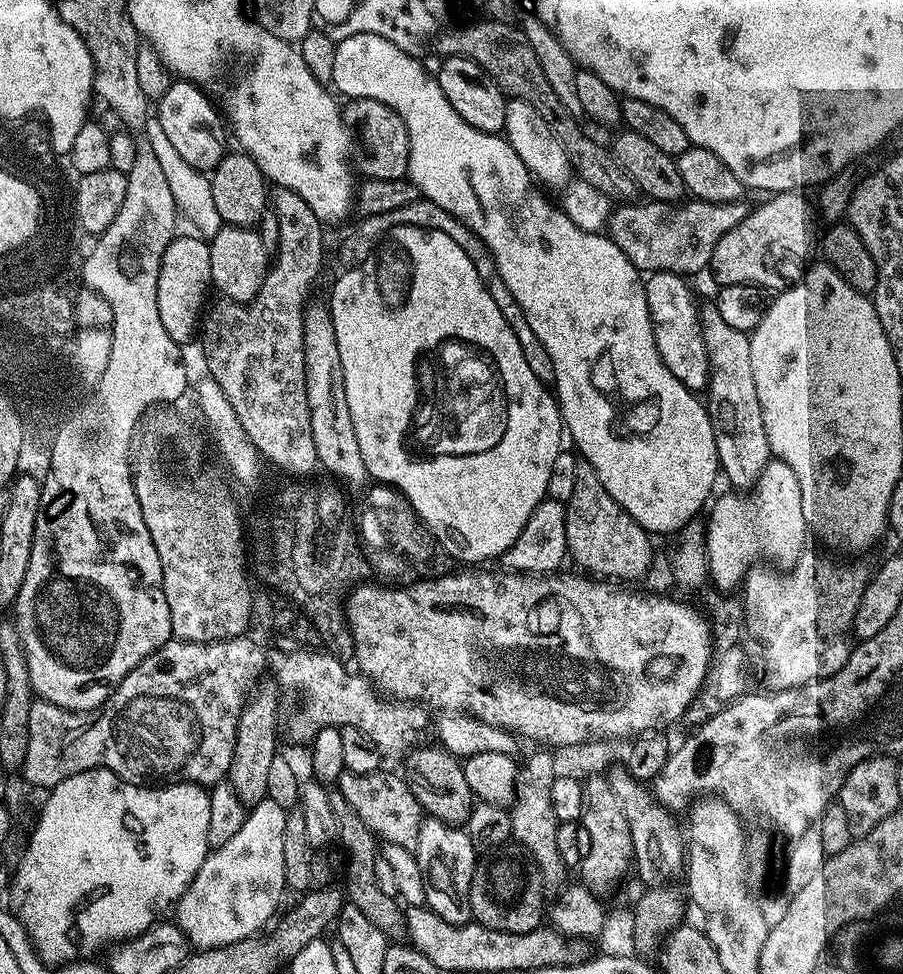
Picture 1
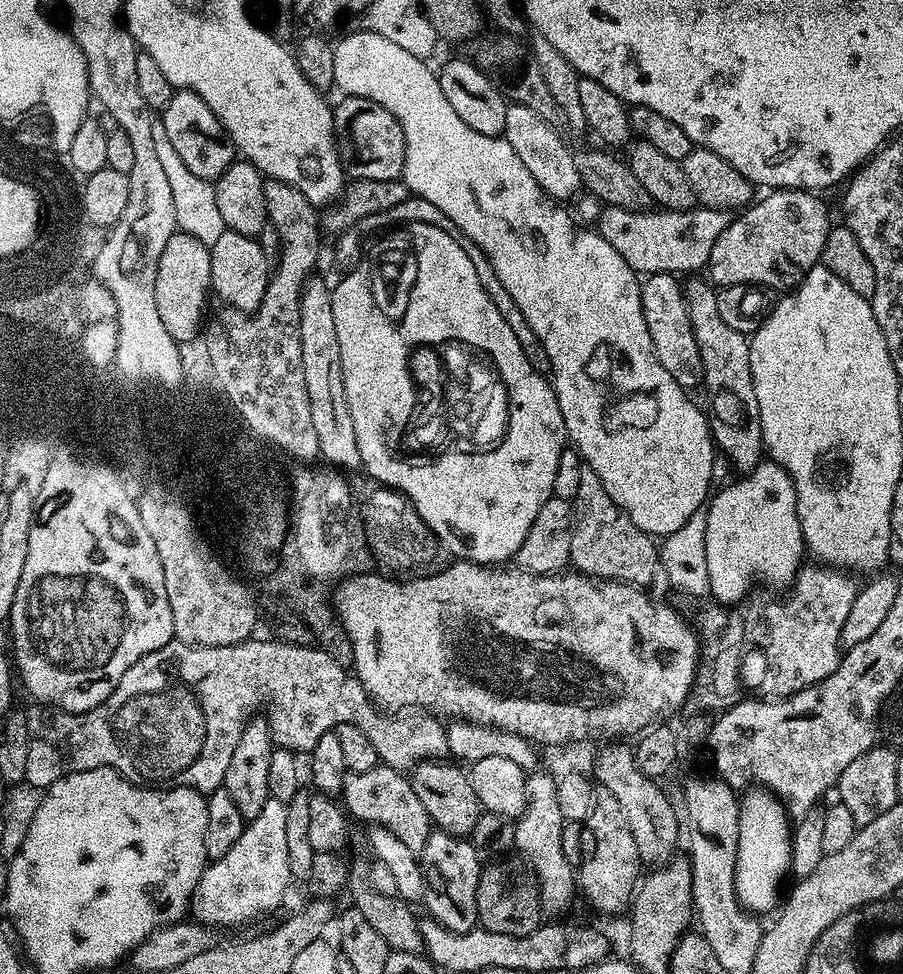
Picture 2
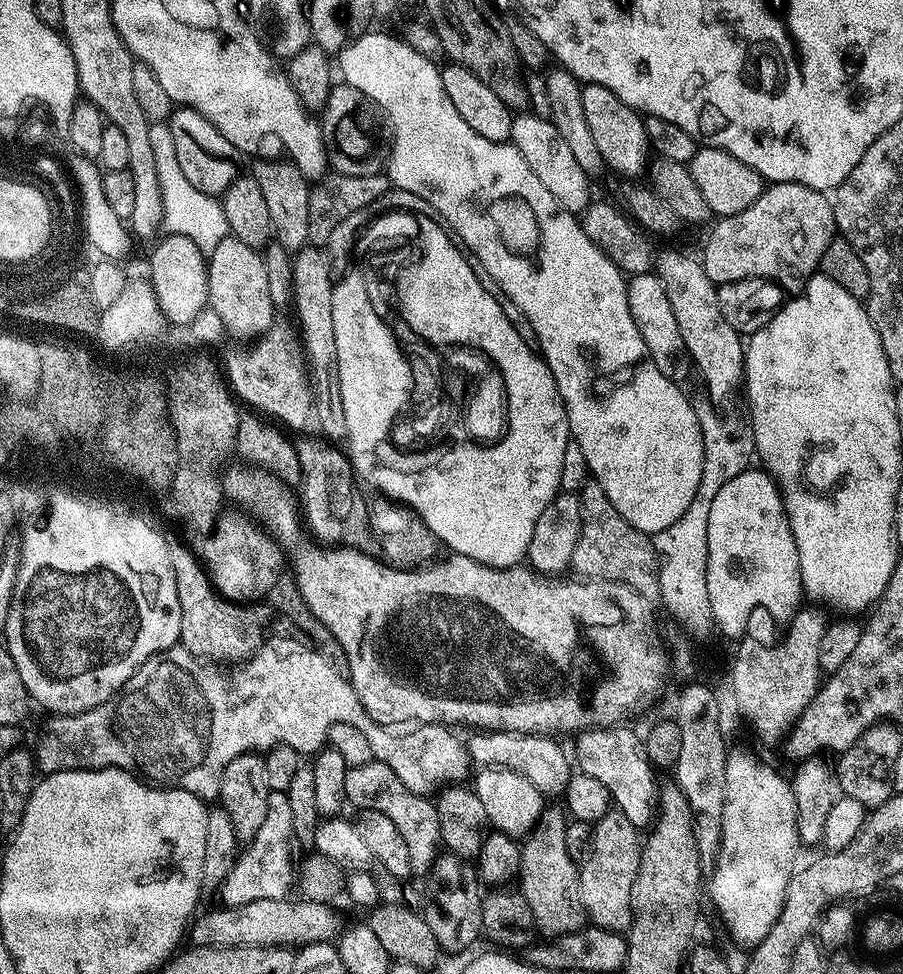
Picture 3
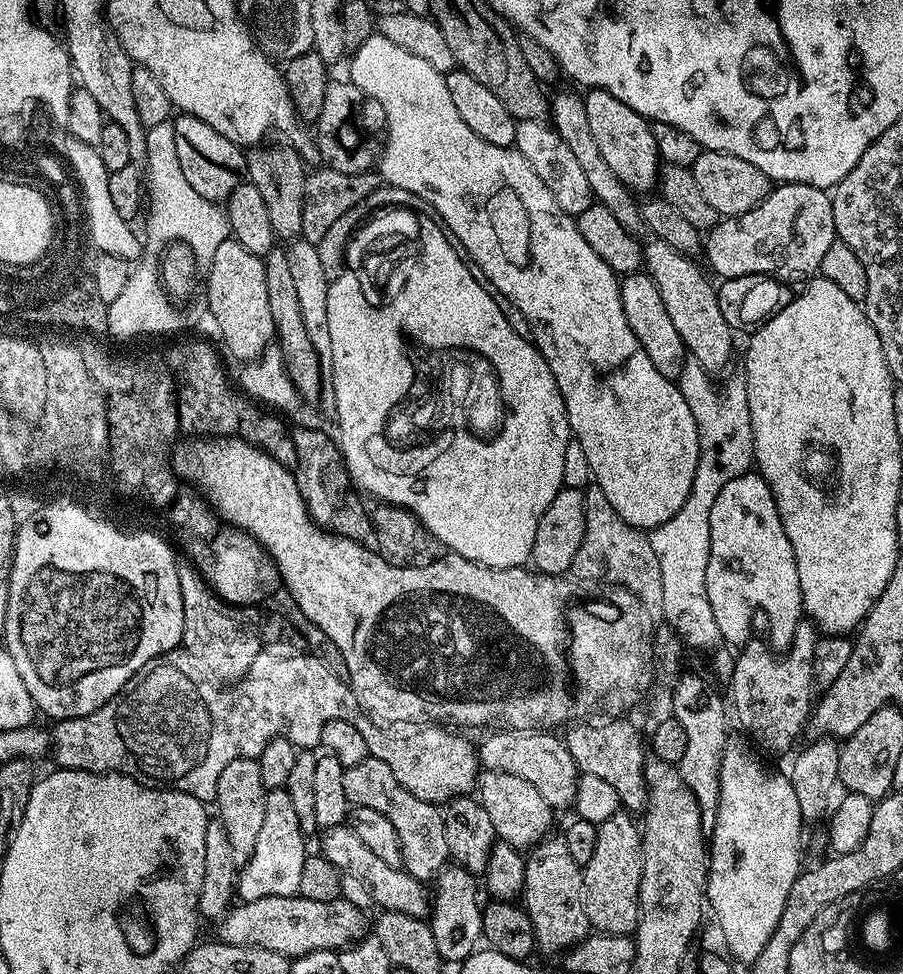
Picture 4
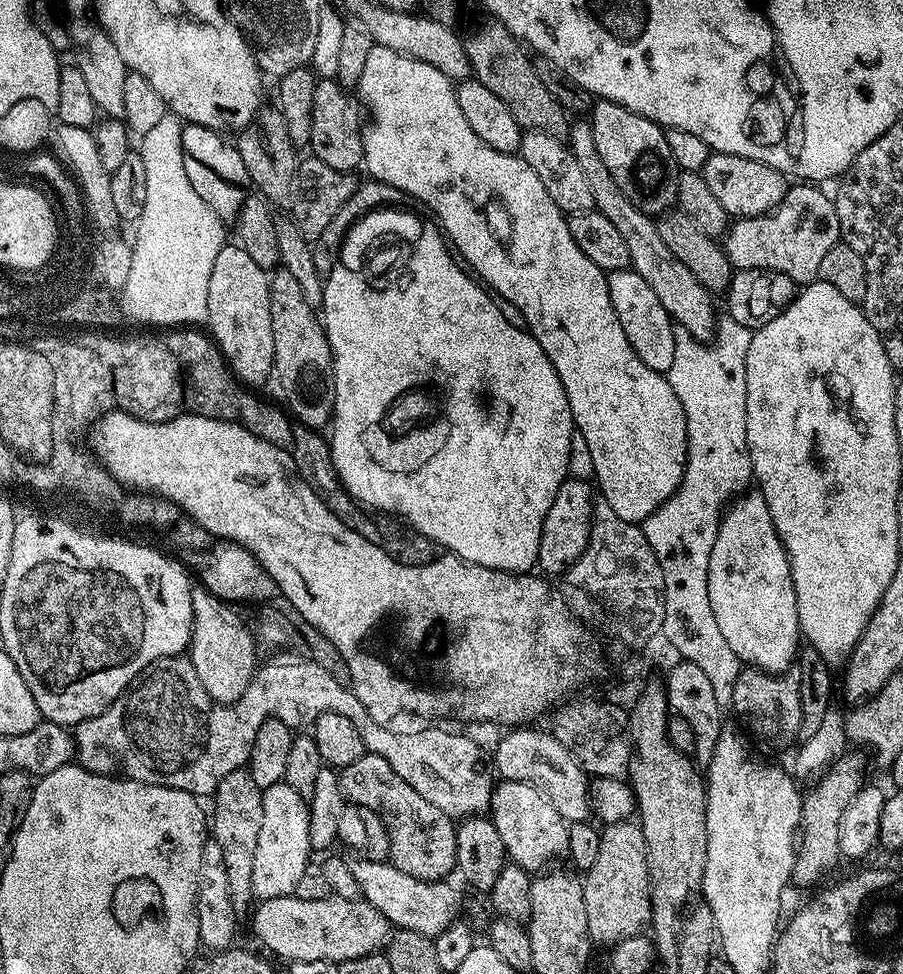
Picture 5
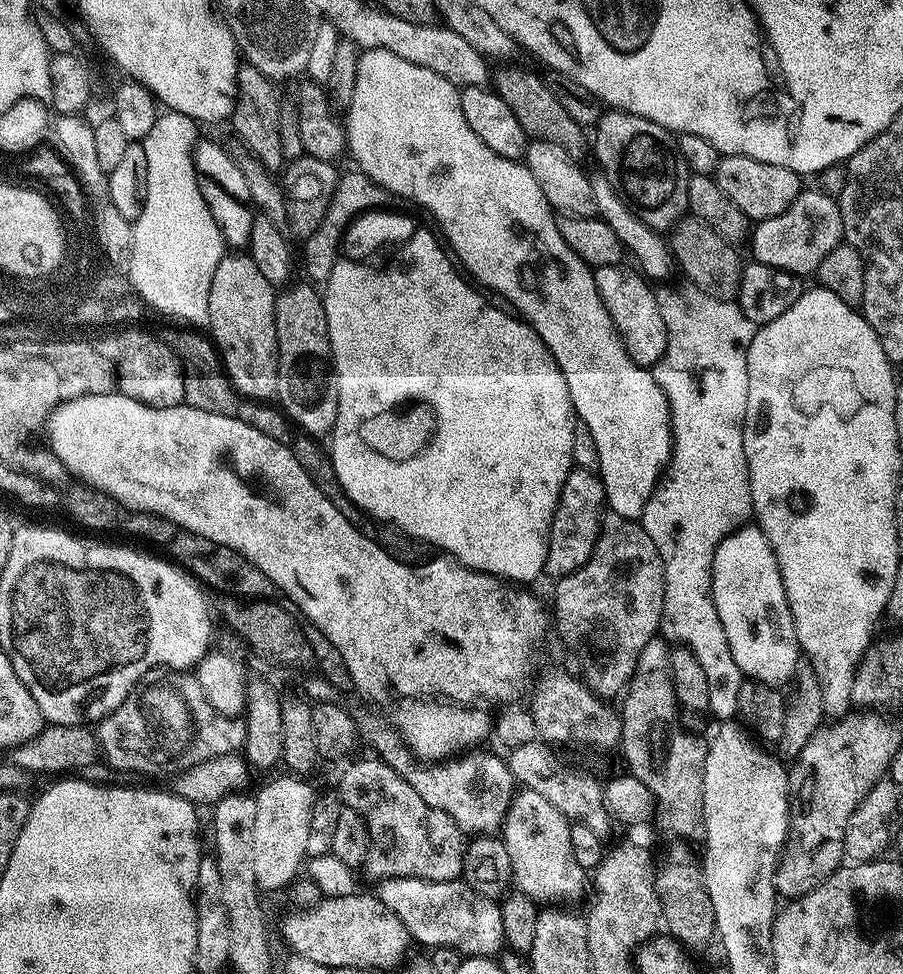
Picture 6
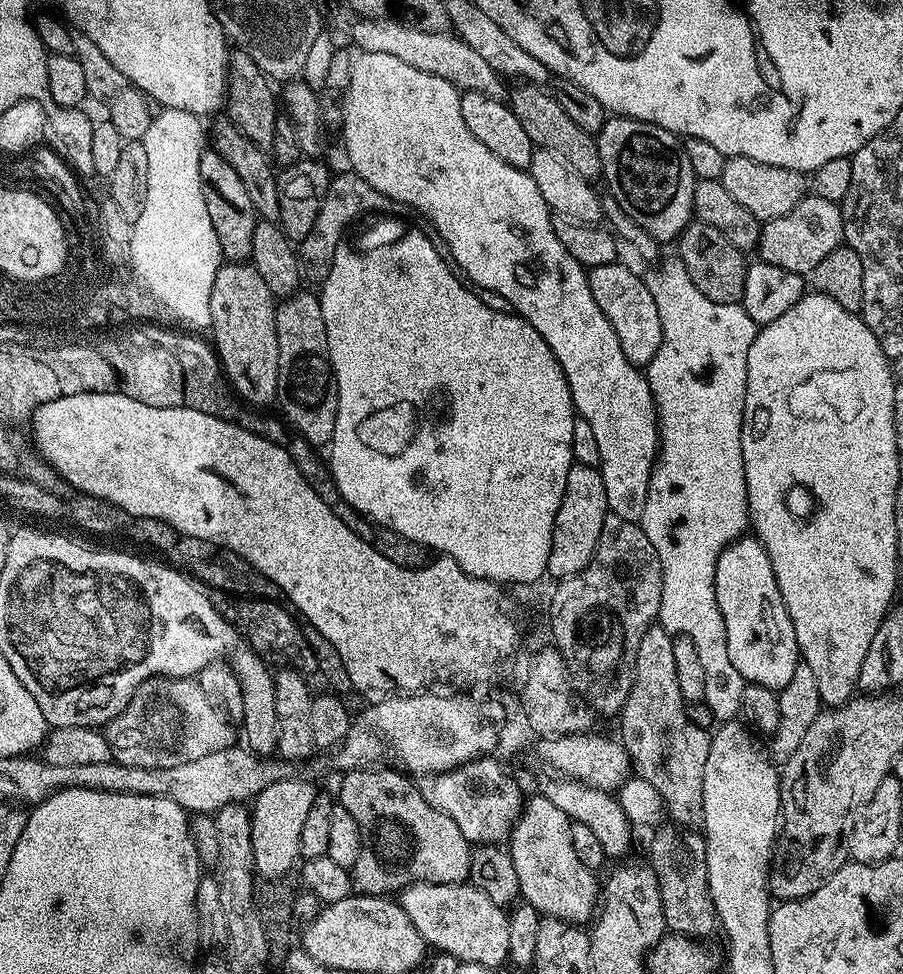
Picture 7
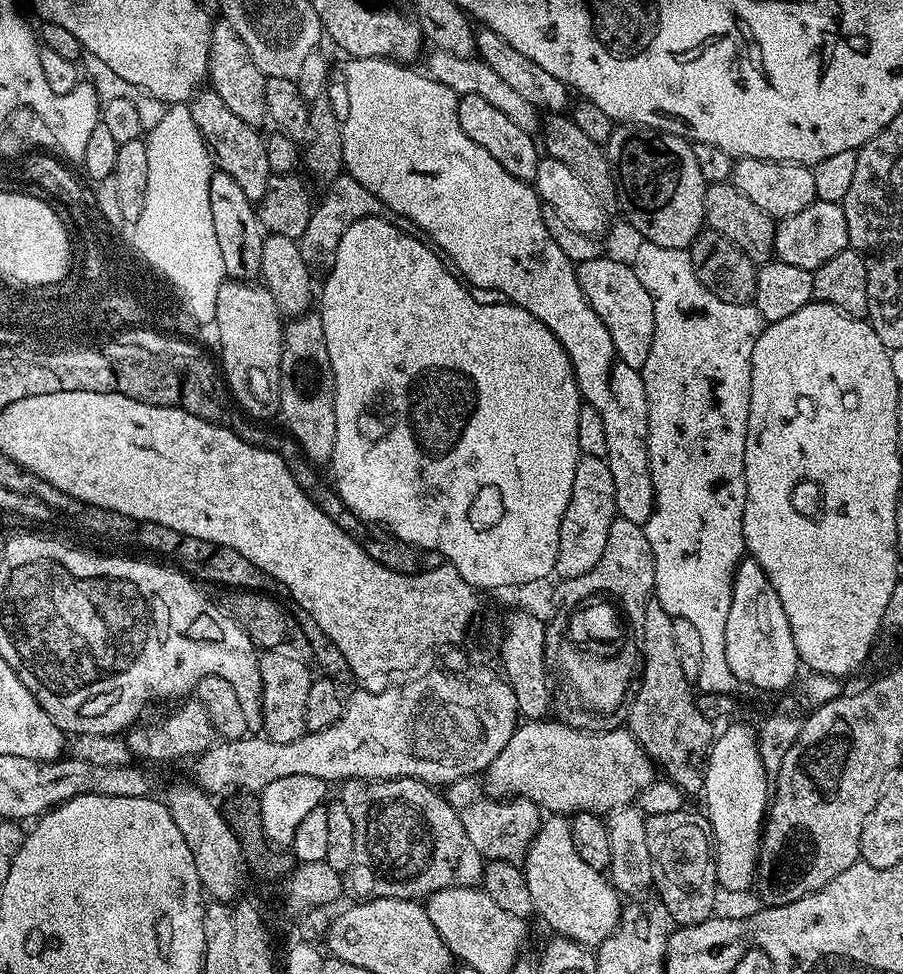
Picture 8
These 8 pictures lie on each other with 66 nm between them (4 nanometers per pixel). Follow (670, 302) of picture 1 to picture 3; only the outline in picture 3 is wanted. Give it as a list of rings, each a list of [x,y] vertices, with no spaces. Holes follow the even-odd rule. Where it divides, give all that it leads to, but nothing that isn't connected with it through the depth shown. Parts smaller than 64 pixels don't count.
[[[655,271],[631,277],[628,280],[628,301],[630,314],[634,314],[634,326],[638,326],[638,334],[642,334],[642,342],[646,342],[654,366],[658,366],[666,378],[677,382],[684,382],[688,375],[693,375],[694,365],[686,350],[686,342],[682,342],[682,330],[678,330],[678,321],[674,318],[670,298],[666,296],[666,286],[662,286],[662,278]]]

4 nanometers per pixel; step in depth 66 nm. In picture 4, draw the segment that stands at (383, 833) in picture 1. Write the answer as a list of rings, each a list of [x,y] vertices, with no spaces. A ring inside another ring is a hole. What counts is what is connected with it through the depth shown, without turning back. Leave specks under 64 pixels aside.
[[[371,758],[358,762],[358,766],[344,769],[342,783],[349,805],[378,810],[378,814],[386,814],[386,818],[390,818],[394,834],[398,834],[402,868],[416,880],[431,881],[449,863],[441,809],[422,798],[414,798],[414,794],[410,794],[410,790],[406,790],[406,786],[402,786],[398,778],[394,778],[386,762]]]

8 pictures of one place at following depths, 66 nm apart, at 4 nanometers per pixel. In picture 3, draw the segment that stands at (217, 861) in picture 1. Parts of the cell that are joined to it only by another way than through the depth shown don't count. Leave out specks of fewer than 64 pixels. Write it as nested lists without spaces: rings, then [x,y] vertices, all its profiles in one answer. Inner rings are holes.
[[[269,792],[266,822],[258,826],[258,834],[247,841],[246,847],[236,857],[236,864],[225,877],[222,885],[223,903],[227,907],[242,906],[246,902],[258,902],[262,898],[283,900],[289,895],[288,887],[294,884],[294,860],[292,864],[292,827],[290,826],[290,802],[287,792]]]

